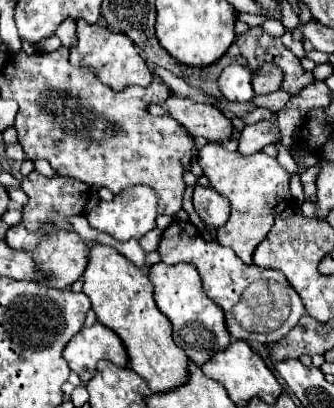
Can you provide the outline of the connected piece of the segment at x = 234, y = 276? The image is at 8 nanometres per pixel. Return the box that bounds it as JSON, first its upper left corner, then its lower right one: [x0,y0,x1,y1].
[157,221,305,345]

